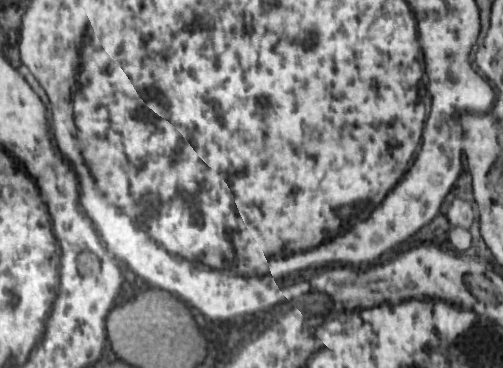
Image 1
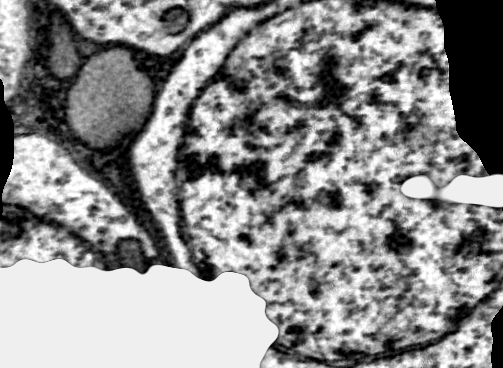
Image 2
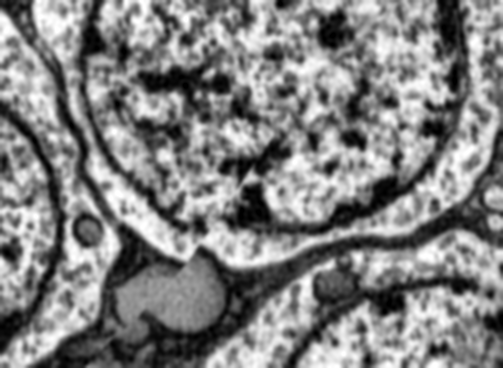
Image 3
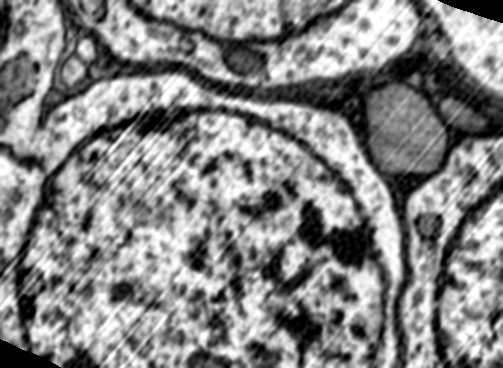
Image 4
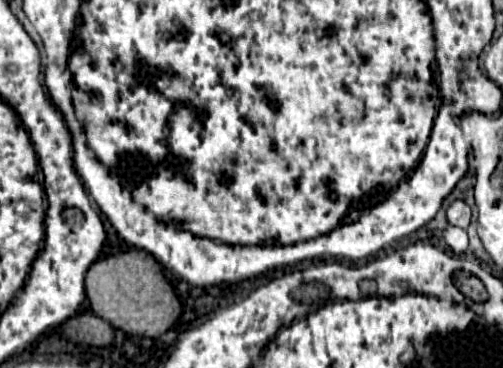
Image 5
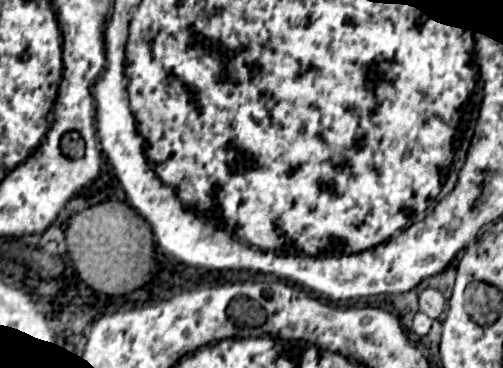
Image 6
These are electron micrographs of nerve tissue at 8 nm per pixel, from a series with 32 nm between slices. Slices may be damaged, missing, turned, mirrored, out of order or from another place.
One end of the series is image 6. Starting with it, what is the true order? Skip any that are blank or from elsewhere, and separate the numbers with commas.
6, 3, 2, 1, 4, 5

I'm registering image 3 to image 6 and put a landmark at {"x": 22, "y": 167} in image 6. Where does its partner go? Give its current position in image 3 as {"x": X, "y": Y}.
{"x": 52, "y": 272}

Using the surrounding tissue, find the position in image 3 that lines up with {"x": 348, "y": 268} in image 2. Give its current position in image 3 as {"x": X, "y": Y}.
{"x": 370, "y": 69}

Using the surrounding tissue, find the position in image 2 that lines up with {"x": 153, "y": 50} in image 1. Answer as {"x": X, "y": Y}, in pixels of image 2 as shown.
{"x": 377, "y": 86}

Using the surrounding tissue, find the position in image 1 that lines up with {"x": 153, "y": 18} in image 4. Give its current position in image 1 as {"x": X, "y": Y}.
{"x": 414, "y": 297}

